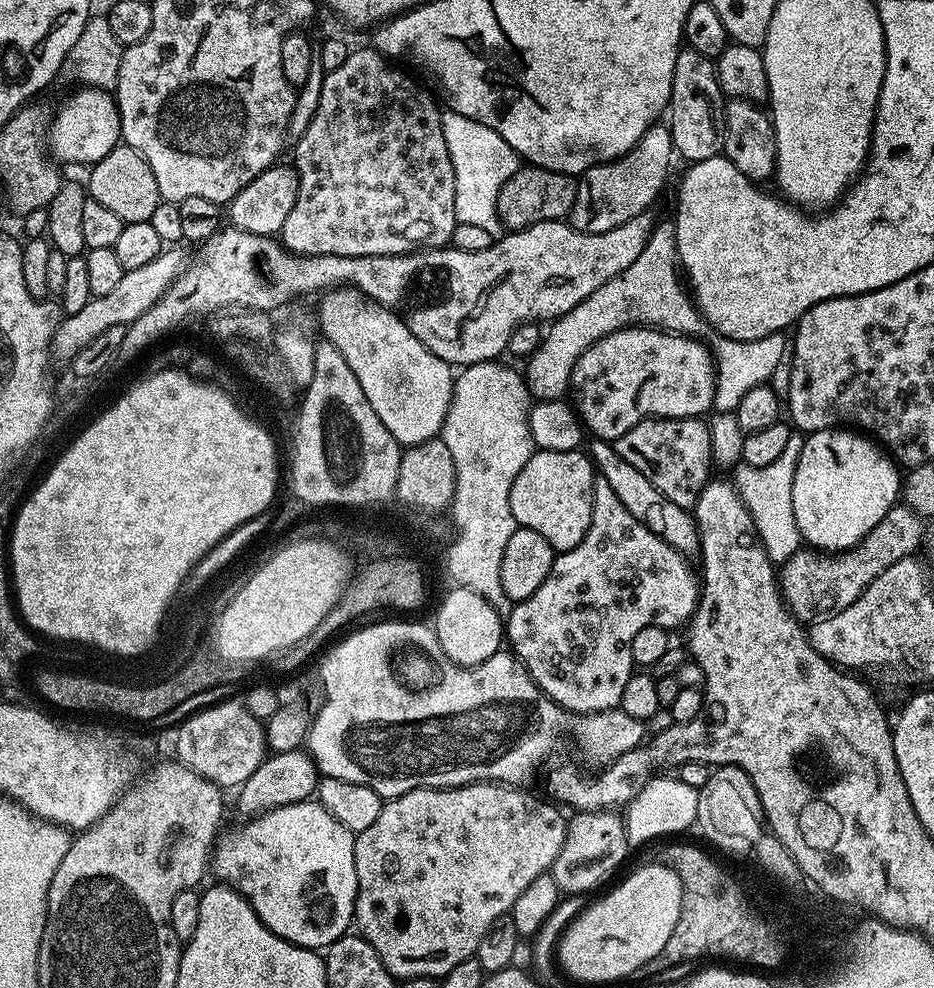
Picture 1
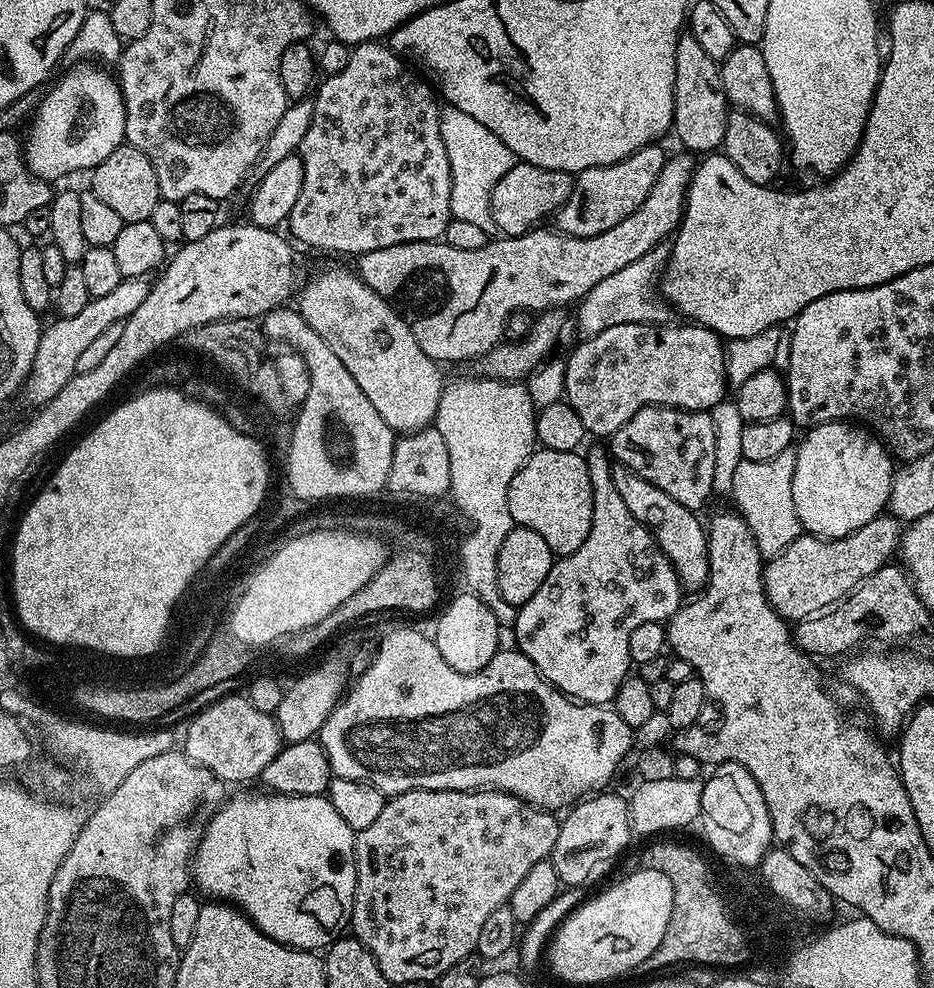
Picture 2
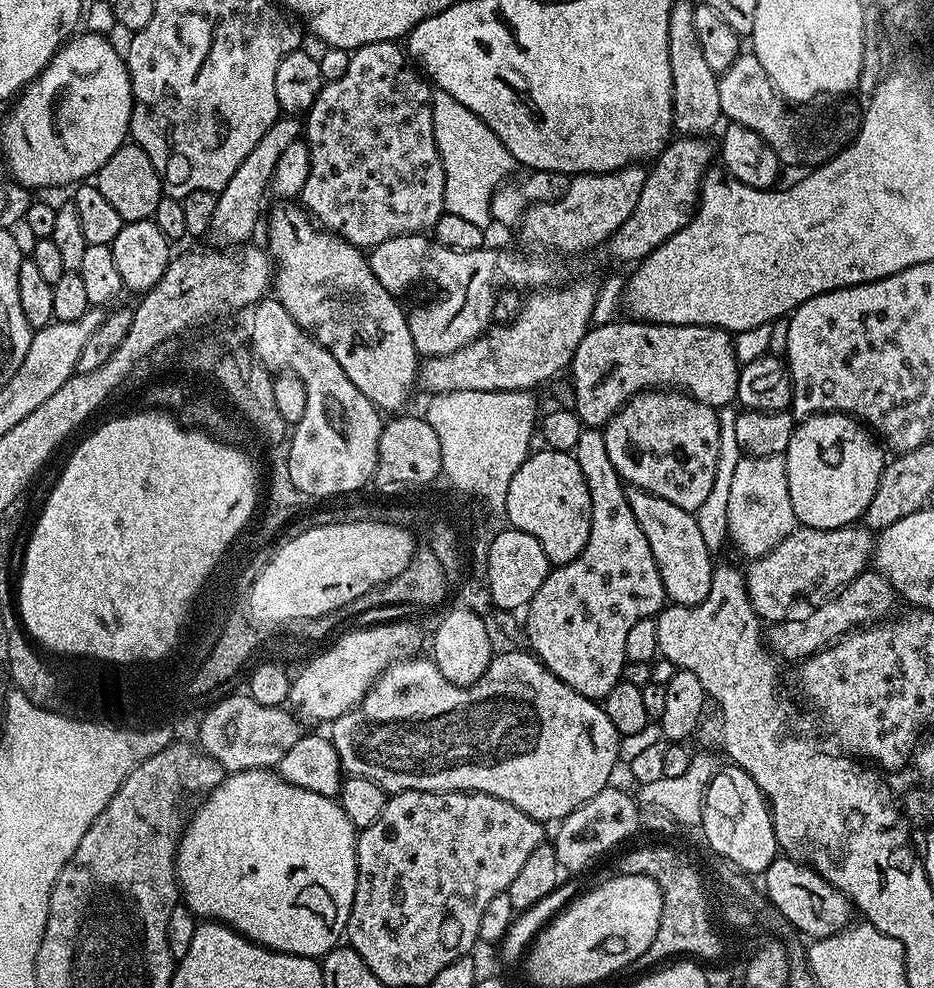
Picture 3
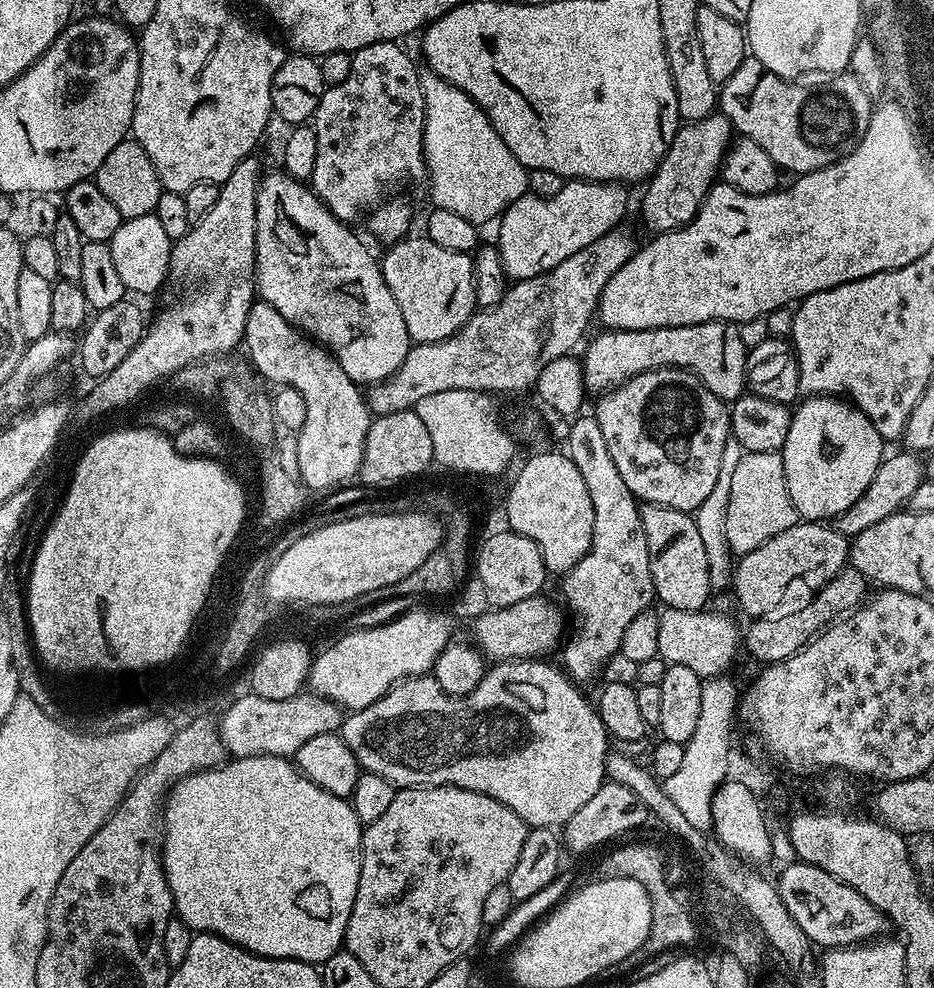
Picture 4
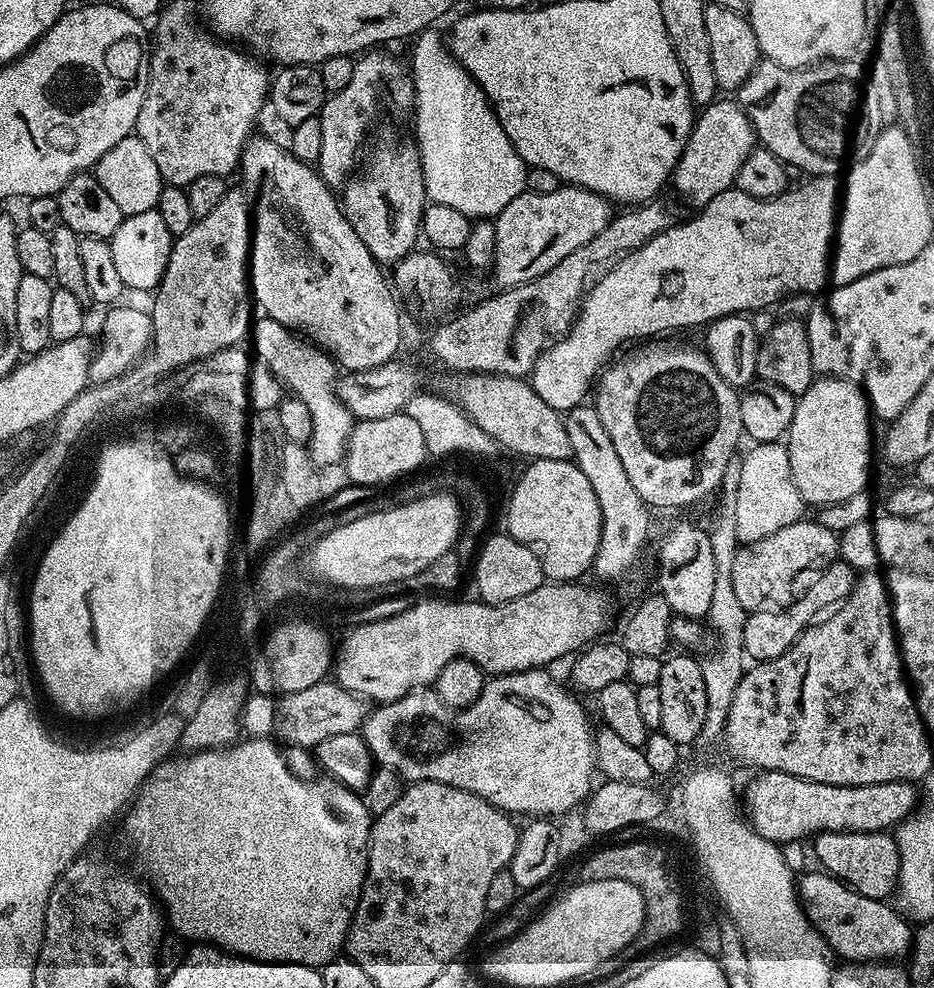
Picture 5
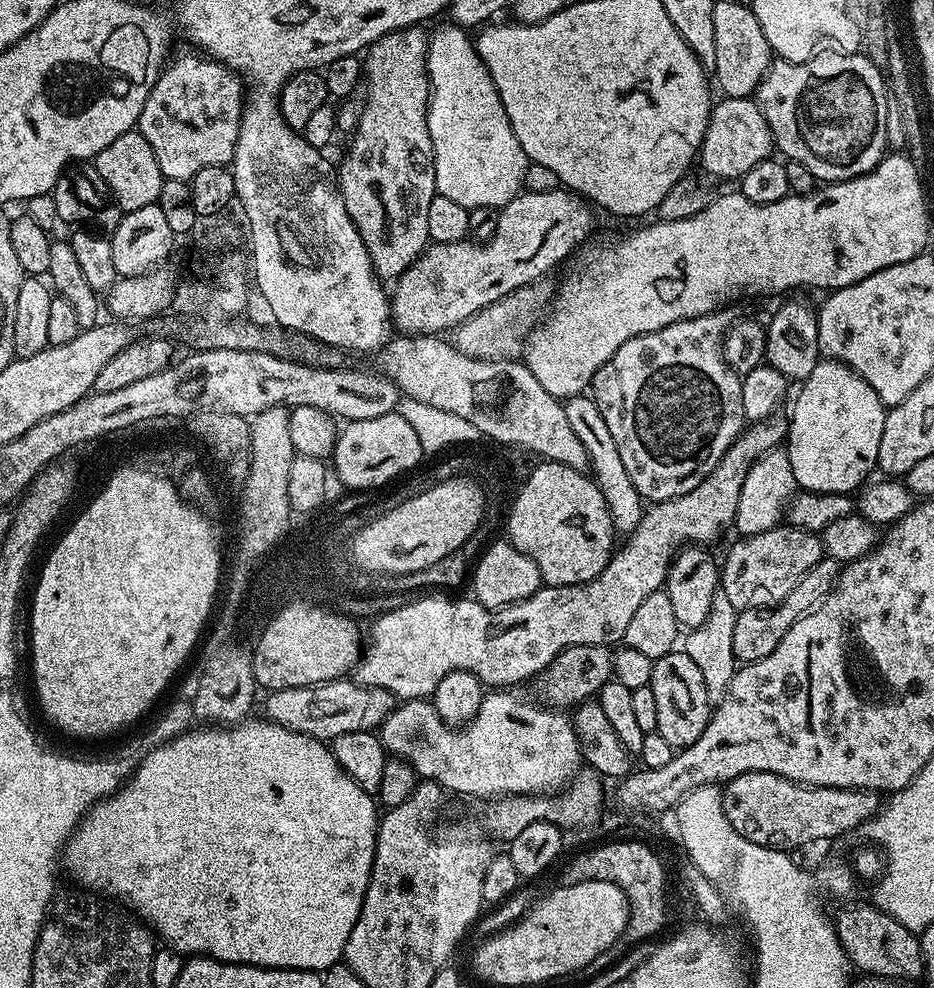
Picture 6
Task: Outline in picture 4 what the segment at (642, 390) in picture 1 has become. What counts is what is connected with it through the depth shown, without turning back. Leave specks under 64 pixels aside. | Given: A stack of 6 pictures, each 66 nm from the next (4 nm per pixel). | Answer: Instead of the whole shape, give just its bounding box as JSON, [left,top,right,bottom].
[582,320,749,402]

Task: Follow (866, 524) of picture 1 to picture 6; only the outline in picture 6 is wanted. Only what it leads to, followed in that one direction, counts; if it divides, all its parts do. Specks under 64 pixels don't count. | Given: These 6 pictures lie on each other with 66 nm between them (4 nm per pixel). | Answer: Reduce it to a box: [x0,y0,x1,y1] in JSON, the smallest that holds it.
[786,359,886,493]

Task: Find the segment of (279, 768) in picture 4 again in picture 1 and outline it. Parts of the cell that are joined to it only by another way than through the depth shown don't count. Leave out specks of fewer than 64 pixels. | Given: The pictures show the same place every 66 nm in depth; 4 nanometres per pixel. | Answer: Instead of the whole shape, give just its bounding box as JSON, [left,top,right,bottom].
[234,802,356,950]

